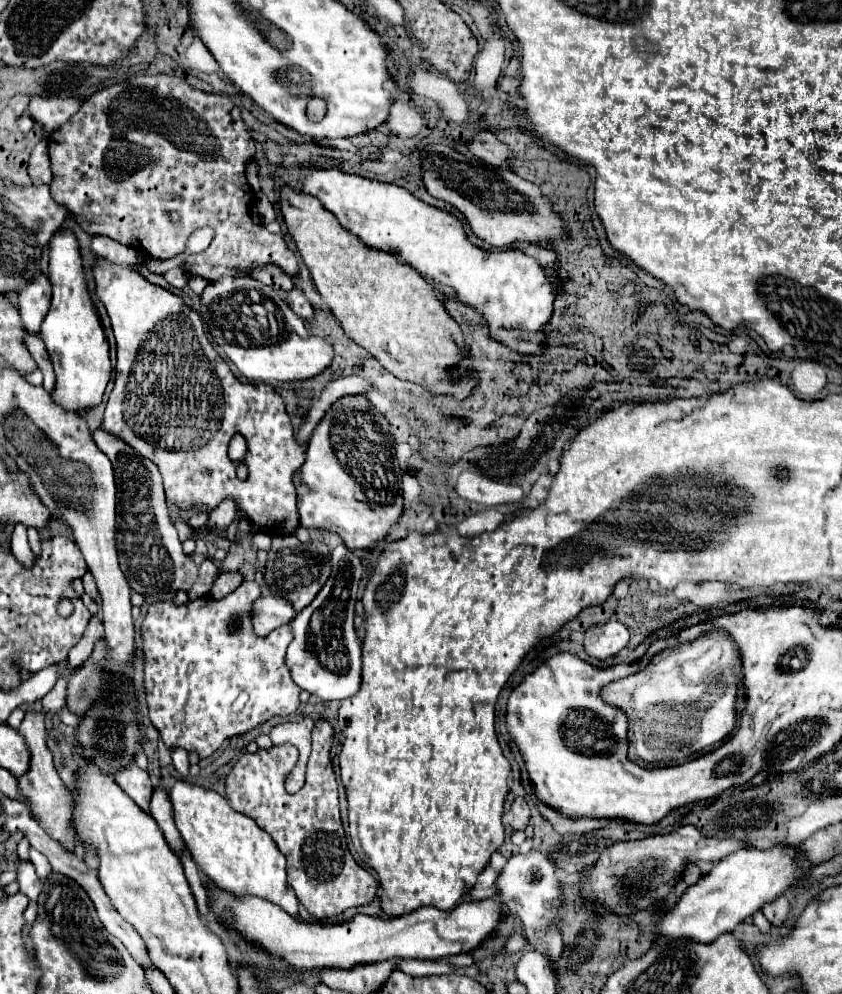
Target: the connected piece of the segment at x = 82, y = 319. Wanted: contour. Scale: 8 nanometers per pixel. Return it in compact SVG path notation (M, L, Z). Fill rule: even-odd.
M71 229L57 231L49 241L49 281L53 287L53 301L43 319L39 337L47 347L57 375L57 387L51 395L65 409L81 413L101 403L105 387L111 379L111 363L109 343L87 289L79 241Z

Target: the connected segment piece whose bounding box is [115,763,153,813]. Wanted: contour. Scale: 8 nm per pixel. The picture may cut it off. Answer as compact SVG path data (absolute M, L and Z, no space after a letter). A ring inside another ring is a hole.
M135 763L115 775L115 783L143 809L149 813L149 801L153 795L153 783L145 769L139 769Z

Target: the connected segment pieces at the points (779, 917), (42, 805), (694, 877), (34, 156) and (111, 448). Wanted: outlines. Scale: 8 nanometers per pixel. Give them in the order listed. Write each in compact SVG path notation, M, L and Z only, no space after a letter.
M781 895L777 901L773 901L771 905L763 907L763 915L767 917L767 921L775 927L781 927L785 923L785 919L789 917L789 901L785 895Z
M27 713L23 723L21 723L21 735L27 739L29 749L33 751L33 759L31 759L31 769L27 771L27 775L19 778L19 789L21 797L27 805L31 805L31 815L33 819L45 829L45 833L55 839L57 843L61 843L61 847L67 853L75 851L77 843L83 843L79 839L79 833L73 825L73 797L71 793L65 789L63 781L59 781L59 775L55 773L53 767L53 757L46 745L46 728L45 721L43 721L43 713Z
M691 863L691 865L685 869L681 881L675 885L675 893L677 893L677 897L681 897L681 895L683 895L691 885L695 885L699 879L701 879L701 869L699 869L695 863Z
M45 137L31 151L27 171L29 171L29 177L33 179L35 185L43 185L43 183L51 181L51 167L49 167L49 153L47 153L47 139Z
M103 427L93 431L93 439L99 449L111 459L117 485L117 517L115 517L115 541L119 553L119 567L129 587L141 595L153 595L167 599L177 591L189 591L197 579L197 567L183 553L177 531L169 519L161 475L155 463L135 453L123 439L111 435Z

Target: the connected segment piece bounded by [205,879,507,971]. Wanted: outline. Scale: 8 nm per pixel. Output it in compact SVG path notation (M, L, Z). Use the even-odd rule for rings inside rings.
M211 879L205 881L207 907L221 917L241 937L281 957L289 965L301 971L319 969L353 969L355 965L379 963L385 959L443 959L449 955L473 951L487 935L493 935L505 919L505 905L499 899L487 901L461 901L453 911L441 911L437 907L419 907L407 915L385 919L355 915L341 923L307 923L291 917L277 905L243 895L237 897L219 889Z

